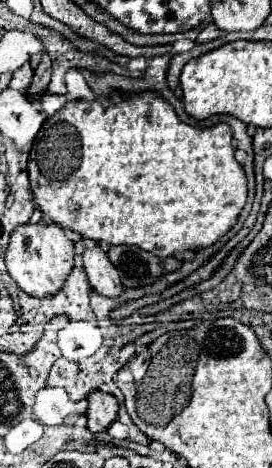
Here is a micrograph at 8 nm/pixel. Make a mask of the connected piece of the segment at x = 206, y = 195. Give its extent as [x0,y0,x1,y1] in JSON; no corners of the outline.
[28,93,246,257]

